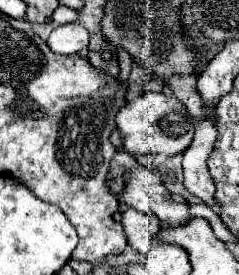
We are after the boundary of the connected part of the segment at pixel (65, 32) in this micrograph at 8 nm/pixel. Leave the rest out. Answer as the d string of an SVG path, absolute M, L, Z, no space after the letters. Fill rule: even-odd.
M79 23L59 25L49 35L47 45L51 47L53 53L75 55L75 53L81 53L83 49L87 49L87 45L89 45L89 33Z

